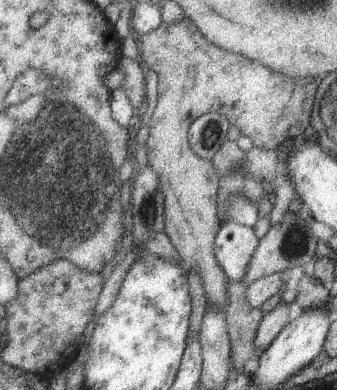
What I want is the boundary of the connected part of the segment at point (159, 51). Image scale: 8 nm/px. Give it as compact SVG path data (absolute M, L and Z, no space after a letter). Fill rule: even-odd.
M188 17L180 22L168 24L162 21L157 30L150 34L135 34L139 43L139 59L146 69L152 69L158 74L157 104L150 119L145 122L149 126L150 136L147 147L147 160L150 168L158 174L158 186L164 196L165 233L176 246L180 258L184 260L187 269L192 268L202 278L202 286L206 290L207 302L225 310L228 304L227 286L229 278L215 257L215 236L220 228L218 218L217 198L219 195L218 170L211 160L204 160L190 148L189 128L193 120L206 113L222 112L226 118L240 130L241 134L249 136L255 146L276 149L286 139L301 138L311 127L311 114L314 99L321 79L314 77L294 78L278 72L272 72L268 66L256 60L248 60L246 56L226 52L218 48L200 32L200 29Z

